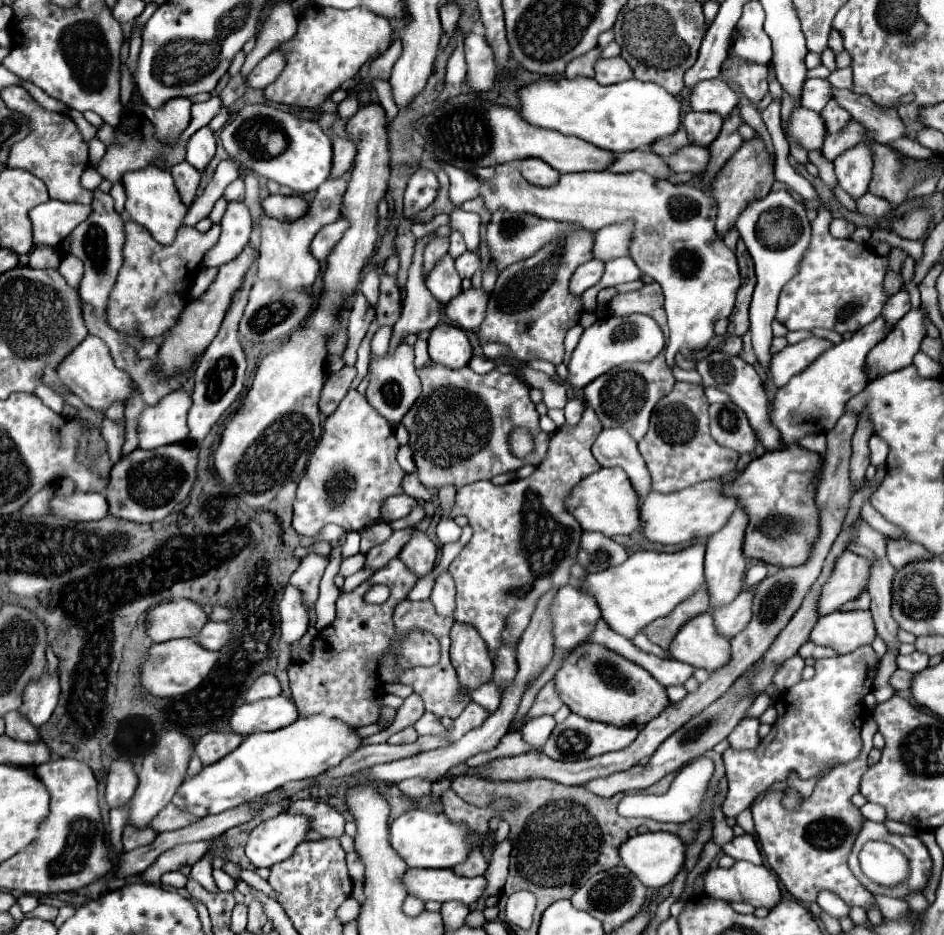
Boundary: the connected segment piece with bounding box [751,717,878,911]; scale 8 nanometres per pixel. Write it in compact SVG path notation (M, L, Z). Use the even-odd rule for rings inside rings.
M870 717L862 725L864 747L860 755L854 761L834 767L830 775L824 775L816 783L814 793L802 801L798 811L792 813L782 809L784 791L766 793L762 801L758 801L751 809L754 829L760 839L766 861L774 869L778 879L784 883L784 887L794 895L796 901L810 905L816 901L820 891L832 891L848 907L862 907L866 911L878 907L874 895L868 893L848 869L850 849L862 829L862 823L866 821L860 809L852 805L850 797L858 793L860 779L868 769L866 757L872 749L874 733L876 733L876 723Z

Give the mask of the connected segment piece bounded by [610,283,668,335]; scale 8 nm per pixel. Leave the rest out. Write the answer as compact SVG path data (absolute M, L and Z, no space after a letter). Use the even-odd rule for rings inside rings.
M648 283L638 291L630 293L618 293L610 301L610 313L612 315L630 315L630 313L646 313L656 319L664 335L668 333L666 325L666 313L664 313L664 297L658 283Z

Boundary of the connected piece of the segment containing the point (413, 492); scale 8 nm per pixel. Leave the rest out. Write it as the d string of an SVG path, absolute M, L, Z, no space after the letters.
M412 473L412 475L406 475L404 481L402 481L402 487L404 487L404 493L414 497L414 499L420 499L420 501L426 501L426 503L432 503L432 493L420 483L420 479Z

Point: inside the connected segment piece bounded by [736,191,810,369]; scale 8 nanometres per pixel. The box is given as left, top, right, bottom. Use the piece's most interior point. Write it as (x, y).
(777, 245)

